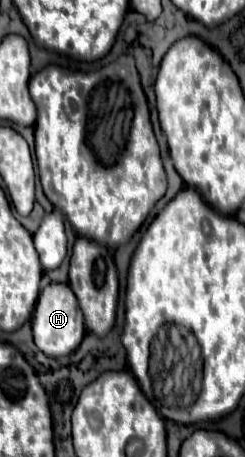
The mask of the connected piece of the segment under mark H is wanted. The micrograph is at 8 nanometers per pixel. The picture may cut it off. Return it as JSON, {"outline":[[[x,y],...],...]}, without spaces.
{"outline":[[[51,282],[47,284],[35,304],[35,312],[33,312],[33,336],[35,336],[35,344],[41,352],[45,352],[47,356],[67,356],[71,354],[83,340],[85,336],[85,322],[83,322],[83,312],[77,304],[77,298],[73,294],[73,290],[69,288],[69,284],[59,284],[59,282]]]}

